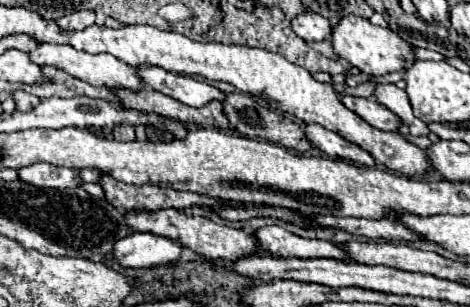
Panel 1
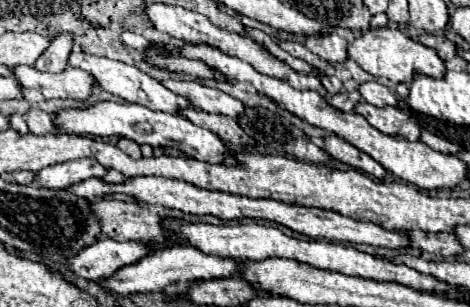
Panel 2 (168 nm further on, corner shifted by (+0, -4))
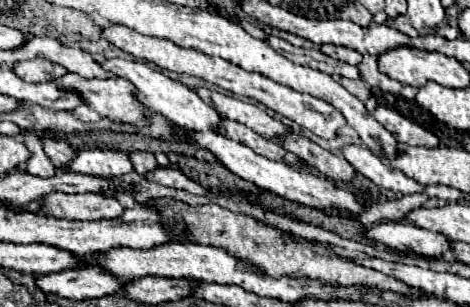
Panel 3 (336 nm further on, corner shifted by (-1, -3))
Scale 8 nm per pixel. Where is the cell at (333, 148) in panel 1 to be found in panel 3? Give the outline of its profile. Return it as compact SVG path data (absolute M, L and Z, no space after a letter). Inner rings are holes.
M347 145L347 147L343 147L341 153L355 167L357 173L365 175L367 179L371 179L381 189L401 193L401 195L423 193L423 189L425 189L415 179L411 179L405 173L401 173L399 169L391 167L387 161L383 161L377 155L373 155L363 145Z

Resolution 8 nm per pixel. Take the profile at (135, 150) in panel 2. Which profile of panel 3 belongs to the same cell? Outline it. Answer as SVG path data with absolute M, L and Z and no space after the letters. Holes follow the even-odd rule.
M147 151L131 153L131 161L133 161L133 167L135 167L135 171L137 171L139 175L145 175L145 173L157 169L155 155L153 155L153 153L147 153Z

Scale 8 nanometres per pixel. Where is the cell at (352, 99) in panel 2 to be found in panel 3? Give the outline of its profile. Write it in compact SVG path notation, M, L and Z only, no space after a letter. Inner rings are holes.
M109 25L101 31L101 35L113 43L115 47L139 57L139 59L147 59L149 63L155 63L157 67L161 69L167 69L167 71L175 71L175 73L187 73L187 75L193 75L193 77L201 77L221 89L227 89L235 95L241 95L241 97L249 97L253 101L259 101L263 103L265 107L273 109L275 113L299 123L301 127L313 131L315 135L331 141L337 137L337 131L345 125L345 117L329 103L317 99L317 97L311 97L311 95L305 95L305 93L299 93L291 87L285 87L261 73L249 73L221 57L211 57L211 55L205 55L201 51L195 51L195 49L183 49L183 47L177 47L175 43L169 43L167 39L153 39L153 37L147 37L147 35L141 35L137 31L129 31L129 27L121 27L121 25Z

